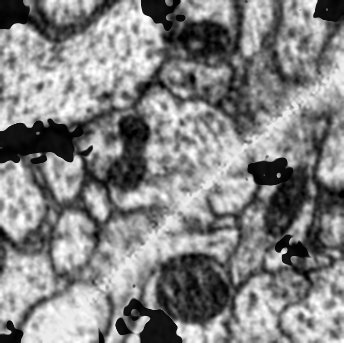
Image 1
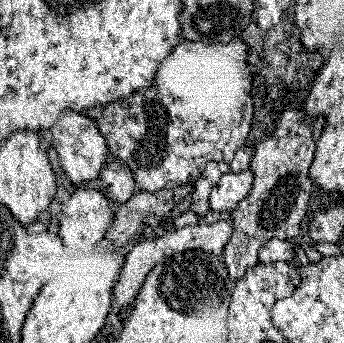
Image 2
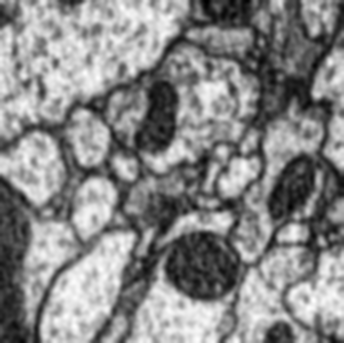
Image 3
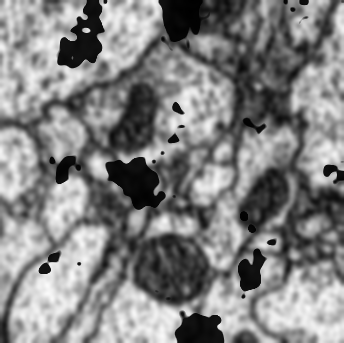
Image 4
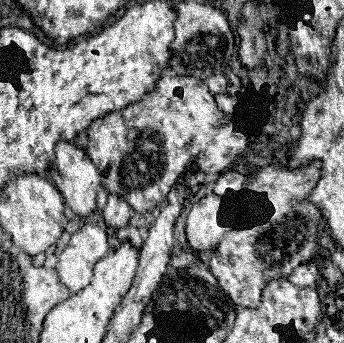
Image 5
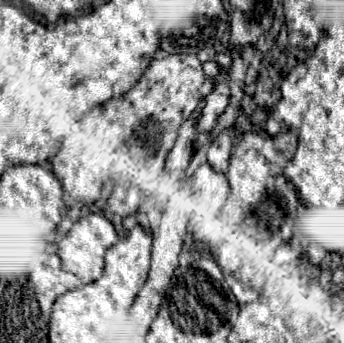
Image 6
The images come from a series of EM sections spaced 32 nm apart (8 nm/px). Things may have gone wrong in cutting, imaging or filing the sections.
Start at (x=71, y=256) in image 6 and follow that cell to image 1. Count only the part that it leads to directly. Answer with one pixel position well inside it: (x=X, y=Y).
(x=76, y=233)

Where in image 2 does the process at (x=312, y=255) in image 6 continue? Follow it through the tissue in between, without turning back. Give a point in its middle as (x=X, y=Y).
(x=328, y=226)

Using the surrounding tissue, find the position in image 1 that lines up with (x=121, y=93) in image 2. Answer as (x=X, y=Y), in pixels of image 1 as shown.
(x=100, y=112)

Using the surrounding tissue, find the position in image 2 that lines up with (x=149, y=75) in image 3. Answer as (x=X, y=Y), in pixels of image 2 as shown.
(x=143, y=92)

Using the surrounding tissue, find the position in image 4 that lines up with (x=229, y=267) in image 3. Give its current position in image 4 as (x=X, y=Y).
(x=197, y=271)

